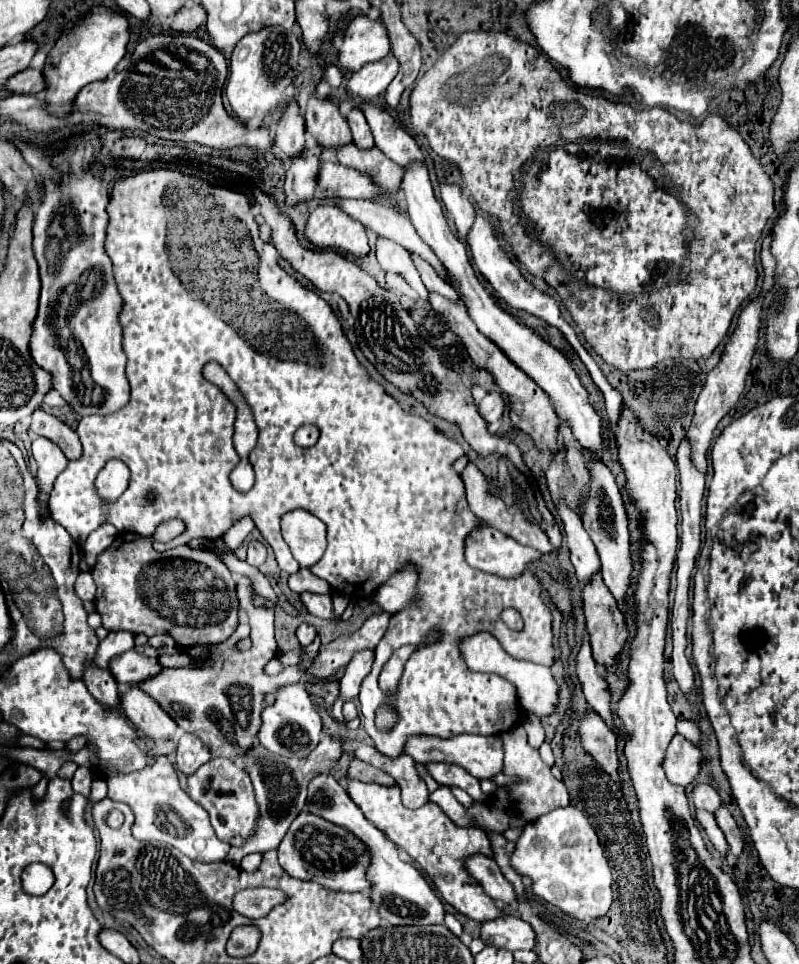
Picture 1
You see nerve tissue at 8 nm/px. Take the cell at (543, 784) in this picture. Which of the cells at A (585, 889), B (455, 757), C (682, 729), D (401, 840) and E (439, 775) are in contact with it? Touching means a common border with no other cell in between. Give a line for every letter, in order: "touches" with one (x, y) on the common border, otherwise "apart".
A: touches (545, 813)
B: touches (502, 752)
C: apart
D: touches (453, 821)
E: touches (482, 801)

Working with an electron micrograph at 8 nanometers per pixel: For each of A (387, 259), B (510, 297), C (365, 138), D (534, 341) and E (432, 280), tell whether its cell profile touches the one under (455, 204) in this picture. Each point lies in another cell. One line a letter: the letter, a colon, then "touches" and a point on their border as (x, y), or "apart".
A: apart
B: touches (470, 227)
C: apart
D: touches (443, 207)
E: apart

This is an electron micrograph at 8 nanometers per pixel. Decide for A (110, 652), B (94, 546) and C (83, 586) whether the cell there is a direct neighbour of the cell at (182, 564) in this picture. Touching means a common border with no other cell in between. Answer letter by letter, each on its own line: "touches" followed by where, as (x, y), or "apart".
A: touches (123, 631)
B: touches (103, 550)
C: touches (94, 584)

